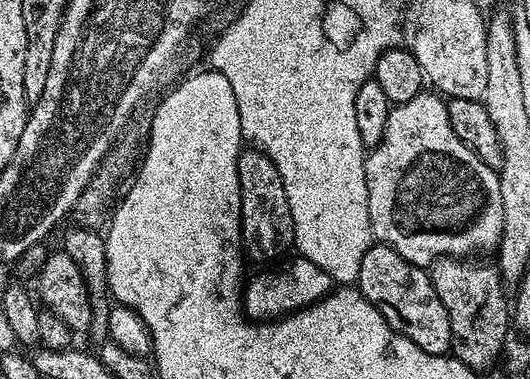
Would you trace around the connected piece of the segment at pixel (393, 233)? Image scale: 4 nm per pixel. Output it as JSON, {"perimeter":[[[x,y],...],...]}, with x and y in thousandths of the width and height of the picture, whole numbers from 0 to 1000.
{"perimeter":[[[802,235],[775,256],[775,266],[736,280],[723,372],[689,412],[689,485],[706,633],[798,707],[808,707],[823,683],[900,678],[906,662],[936,665],[949,625],[949,520],[942,520],[938,464],[932,443],[911,435],[858,361],[858,340],[851,340],[843,309],[842,264],[830,248]]]}

